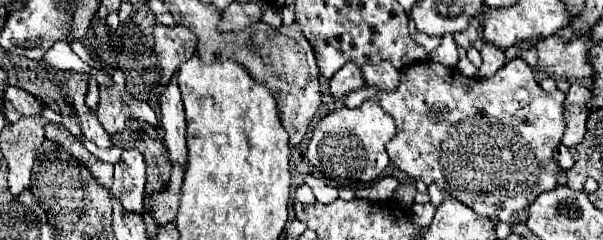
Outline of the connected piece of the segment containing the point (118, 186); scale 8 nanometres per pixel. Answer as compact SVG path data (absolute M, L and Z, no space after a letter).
M124 149L120 161L114 165L112 195L122 203L128 213L144 213L144 183L146 165L136 149Z

